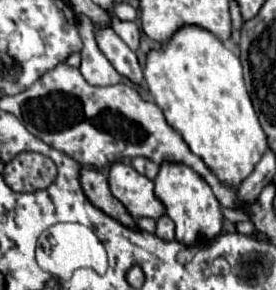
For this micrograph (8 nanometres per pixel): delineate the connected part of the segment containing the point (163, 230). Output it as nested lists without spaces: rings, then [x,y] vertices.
[[[167,215],[157,219],[157,231],[155,231],[155,235],[161,237],[161,239],[167,239],[167,241],[175,239],[175,225],[173,225],[173,221]]]

